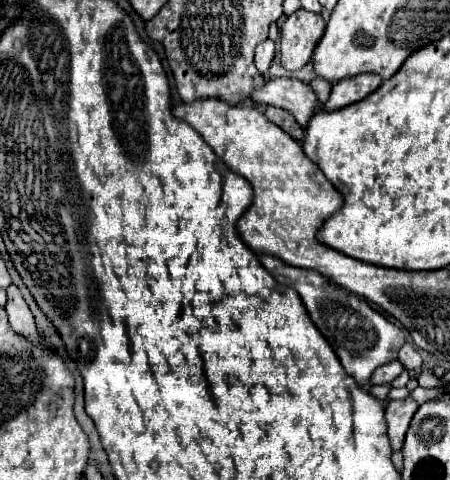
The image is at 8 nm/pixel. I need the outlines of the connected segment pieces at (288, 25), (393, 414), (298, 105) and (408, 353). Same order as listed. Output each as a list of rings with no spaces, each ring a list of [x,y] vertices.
[[[298,8],[290,14],[280,28],[280,54],[282,66],[286,70],[300,70],[312,58],[312,50],[316,42],[324,34],[324,18],[322,14],[310,12],[306,8]]]
[[[412,398],[406,400],[392,400],[386,406],[386,426],[388,426],[388,438],[392,450],[402,450],[404,436],[408,430],[408,424],[416,412],[418,404]]]
[[[272,78],[260,92],[252,94],[252,100],[288,110],[302,128],[306,128],[310,118],[320,112],[314,92],[298,78]]]
[[[404,344],[398,352],[398,360],[404,364],[406,370],[420,370],[422,368],[422,358],[418,350],[412,344]]]

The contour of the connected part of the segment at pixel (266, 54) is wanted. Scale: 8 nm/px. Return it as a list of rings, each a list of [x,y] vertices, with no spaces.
[[[266,40],[264,44],[258,44],[256,46],[256,68],[260,70],[260,74],[266,74],[272,66],[272,60],[274,60],[274,54],[276,54],[276,48],[274,48],[274,42],[272,40]]]

